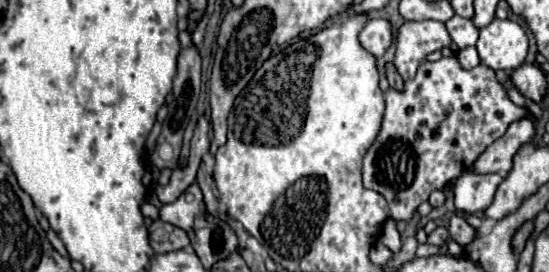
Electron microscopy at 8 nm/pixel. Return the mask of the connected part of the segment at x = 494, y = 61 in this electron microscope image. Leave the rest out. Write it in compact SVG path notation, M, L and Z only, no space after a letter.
M494 19L480 29L476 49L484 65L510 73L520 67L528 55L528 35L516 21Z

